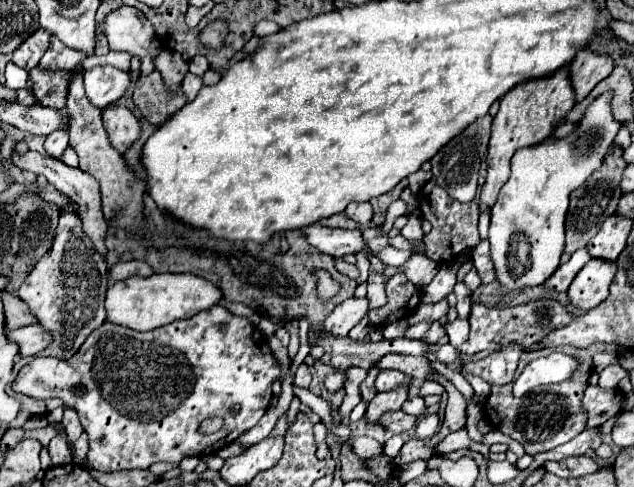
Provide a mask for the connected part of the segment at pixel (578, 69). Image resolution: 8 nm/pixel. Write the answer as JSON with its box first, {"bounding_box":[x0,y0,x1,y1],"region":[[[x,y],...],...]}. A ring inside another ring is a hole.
{"bounding_box":[570,48,614,100],"region":[[[580,48],[570,64],[570,80],[576,90],[576,100],[582,100],[612,70],[614,58],[610,54],[598,54],[590,48]]]}

